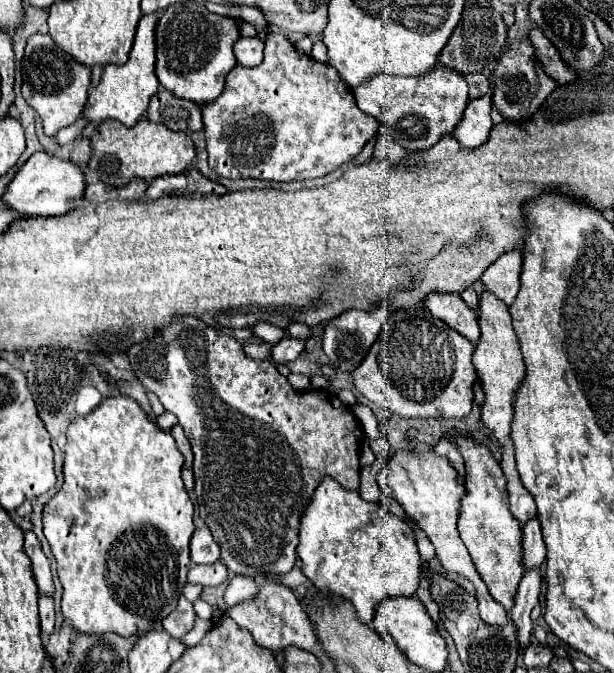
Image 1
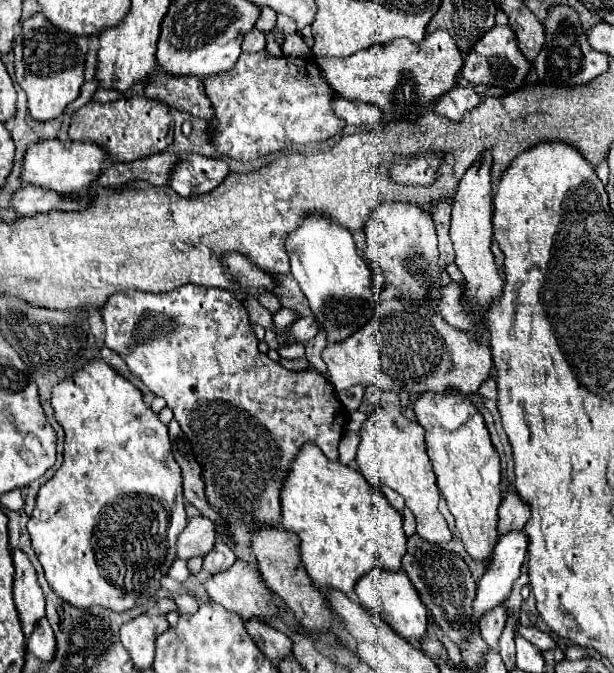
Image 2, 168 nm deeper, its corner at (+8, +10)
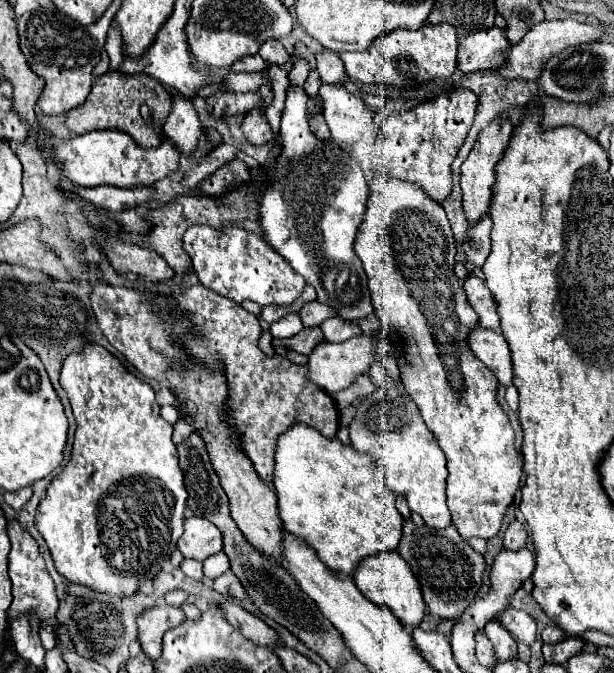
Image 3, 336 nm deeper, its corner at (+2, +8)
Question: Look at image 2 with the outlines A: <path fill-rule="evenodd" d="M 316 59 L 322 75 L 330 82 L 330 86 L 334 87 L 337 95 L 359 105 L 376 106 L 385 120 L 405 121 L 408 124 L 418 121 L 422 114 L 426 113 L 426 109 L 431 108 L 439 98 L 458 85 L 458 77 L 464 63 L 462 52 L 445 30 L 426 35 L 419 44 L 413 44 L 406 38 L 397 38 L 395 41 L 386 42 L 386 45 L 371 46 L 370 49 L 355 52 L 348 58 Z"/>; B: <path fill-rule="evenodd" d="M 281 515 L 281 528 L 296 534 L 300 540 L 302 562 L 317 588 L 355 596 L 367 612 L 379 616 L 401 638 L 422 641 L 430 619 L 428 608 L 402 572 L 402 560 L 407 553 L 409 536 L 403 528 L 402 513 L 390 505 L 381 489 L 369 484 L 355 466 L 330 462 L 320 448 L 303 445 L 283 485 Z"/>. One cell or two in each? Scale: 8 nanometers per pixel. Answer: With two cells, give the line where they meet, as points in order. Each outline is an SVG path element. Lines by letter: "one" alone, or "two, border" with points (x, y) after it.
A: one
B: two, border (401, 571), (391, 572), (382, 568), (372, 569), (354, 586), (354, 595)

